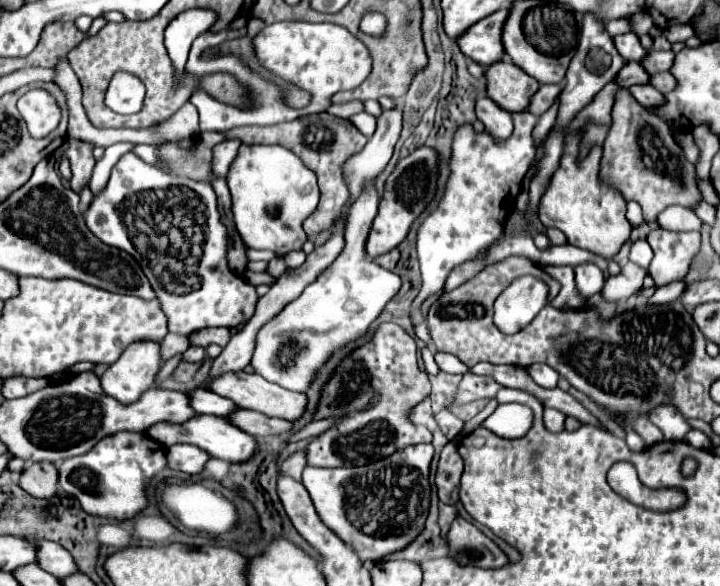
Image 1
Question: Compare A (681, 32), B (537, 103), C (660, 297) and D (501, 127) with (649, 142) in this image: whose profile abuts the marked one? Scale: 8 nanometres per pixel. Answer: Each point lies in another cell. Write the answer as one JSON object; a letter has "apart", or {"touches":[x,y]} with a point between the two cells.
{"A":"apart","B":"apart","C":"apart","D":"apart"}

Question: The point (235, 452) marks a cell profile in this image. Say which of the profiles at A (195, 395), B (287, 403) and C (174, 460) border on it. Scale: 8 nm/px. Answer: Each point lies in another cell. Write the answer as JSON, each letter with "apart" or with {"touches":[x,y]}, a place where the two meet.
{"A":{"touches":[214,415]},"B":"apart","C":{"touches":[191,445]}}

